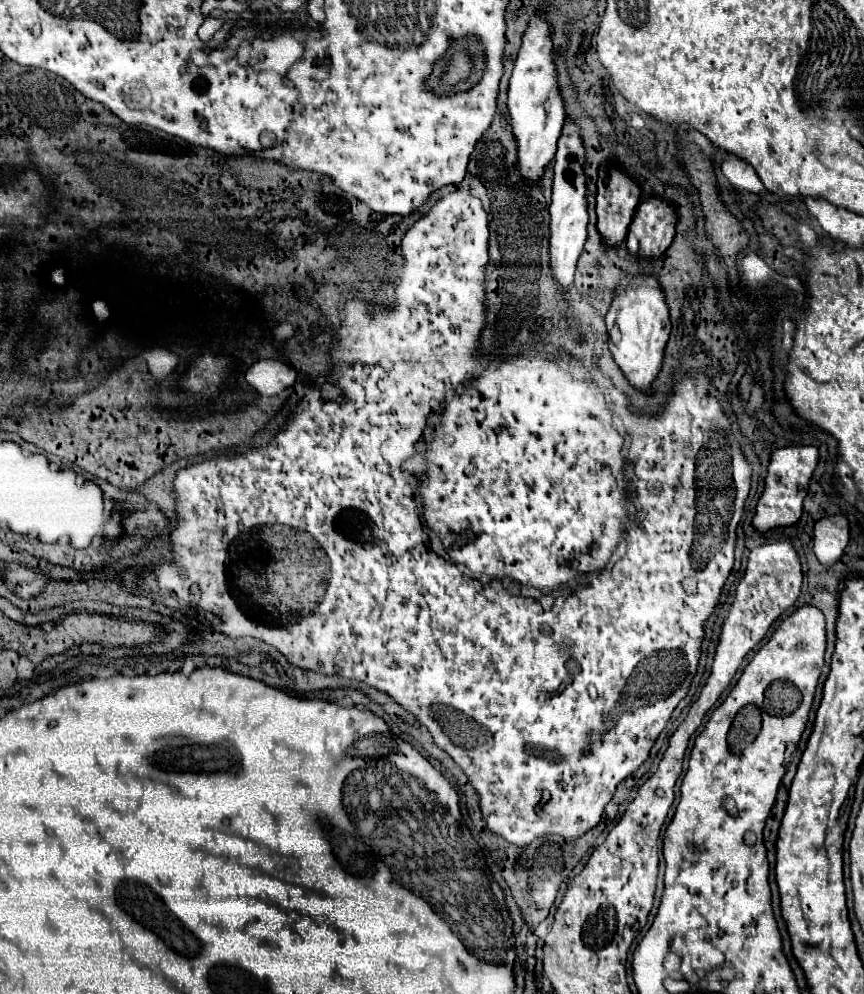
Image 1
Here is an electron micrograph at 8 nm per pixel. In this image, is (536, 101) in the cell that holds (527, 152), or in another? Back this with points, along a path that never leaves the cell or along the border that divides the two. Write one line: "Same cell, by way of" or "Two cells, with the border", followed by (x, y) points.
Same cell, by way of (525, 150), (526, 102)

